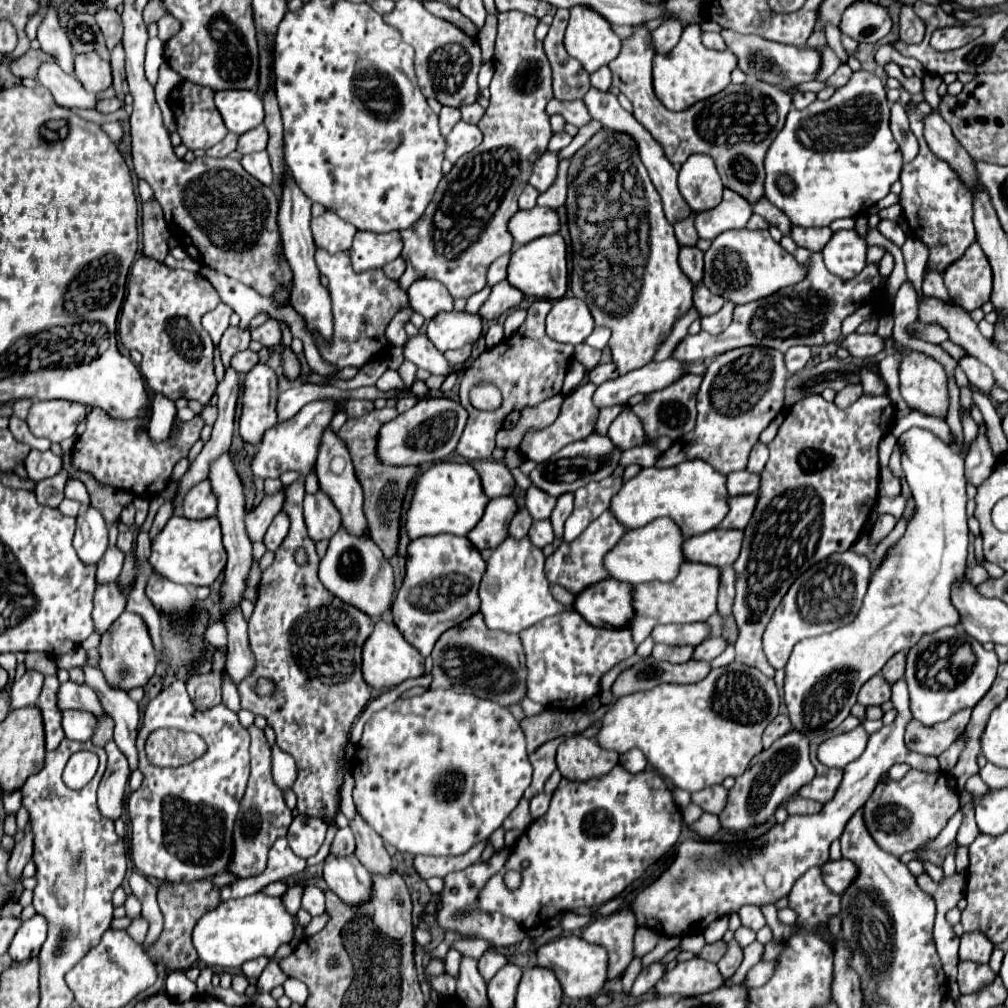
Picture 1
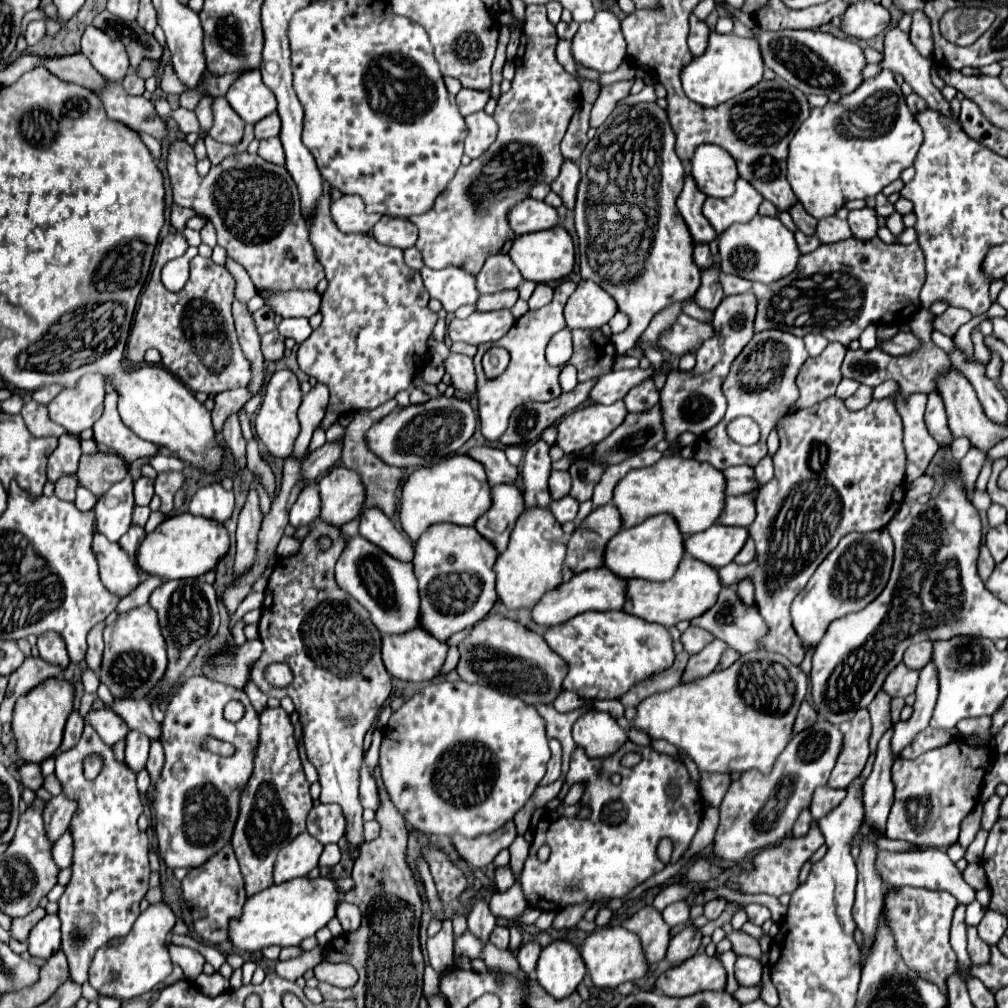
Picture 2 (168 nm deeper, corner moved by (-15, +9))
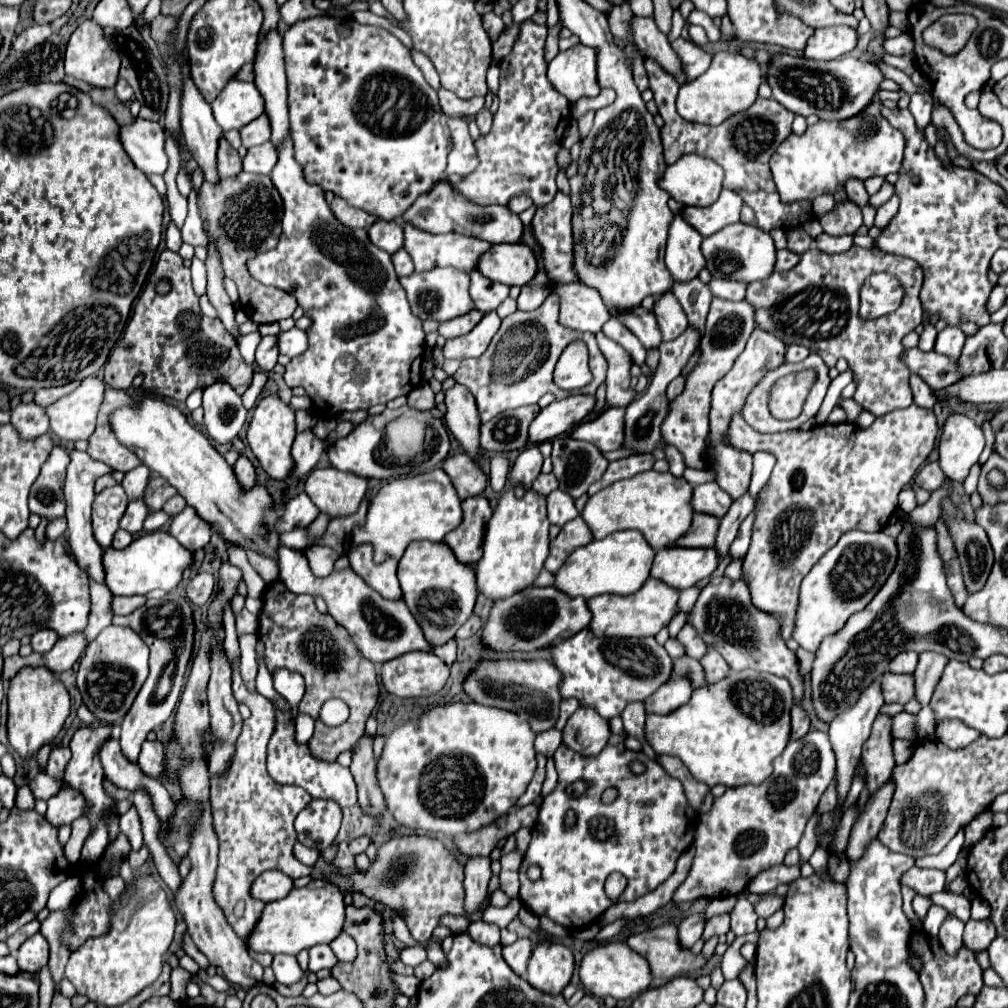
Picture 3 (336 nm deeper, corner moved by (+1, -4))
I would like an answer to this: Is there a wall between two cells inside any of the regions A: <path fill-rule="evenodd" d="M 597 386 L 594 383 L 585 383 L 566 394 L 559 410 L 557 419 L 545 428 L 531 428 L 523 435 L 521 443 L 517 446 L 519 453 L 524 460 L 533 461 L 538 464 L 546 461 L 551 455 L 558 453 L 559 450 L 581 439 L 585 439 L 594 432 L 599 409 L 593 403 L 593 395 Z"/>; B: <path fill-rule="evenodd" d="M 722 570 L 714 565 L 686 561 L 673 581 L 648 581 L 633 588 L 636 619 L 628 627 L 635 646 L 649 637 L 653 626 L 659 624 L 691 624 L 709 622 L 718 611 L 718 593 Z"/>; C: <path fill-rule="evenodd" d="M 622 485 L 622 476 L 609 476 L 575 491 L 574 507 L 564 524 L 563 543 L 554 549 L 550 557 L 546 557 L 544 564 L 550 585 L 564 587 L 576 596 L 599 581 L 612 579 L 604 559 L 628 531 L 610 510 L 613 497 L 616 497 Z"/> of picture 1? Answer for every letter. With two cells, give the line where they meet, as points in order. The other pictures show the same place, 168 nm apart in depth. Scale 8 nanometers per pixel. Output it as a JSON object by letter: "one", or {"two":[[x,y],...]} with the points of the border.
{"A":"one","B":"one","C":{"two":[[609,509],[607,508],[599,515],[574,540],[567,543],[563,542]]}}

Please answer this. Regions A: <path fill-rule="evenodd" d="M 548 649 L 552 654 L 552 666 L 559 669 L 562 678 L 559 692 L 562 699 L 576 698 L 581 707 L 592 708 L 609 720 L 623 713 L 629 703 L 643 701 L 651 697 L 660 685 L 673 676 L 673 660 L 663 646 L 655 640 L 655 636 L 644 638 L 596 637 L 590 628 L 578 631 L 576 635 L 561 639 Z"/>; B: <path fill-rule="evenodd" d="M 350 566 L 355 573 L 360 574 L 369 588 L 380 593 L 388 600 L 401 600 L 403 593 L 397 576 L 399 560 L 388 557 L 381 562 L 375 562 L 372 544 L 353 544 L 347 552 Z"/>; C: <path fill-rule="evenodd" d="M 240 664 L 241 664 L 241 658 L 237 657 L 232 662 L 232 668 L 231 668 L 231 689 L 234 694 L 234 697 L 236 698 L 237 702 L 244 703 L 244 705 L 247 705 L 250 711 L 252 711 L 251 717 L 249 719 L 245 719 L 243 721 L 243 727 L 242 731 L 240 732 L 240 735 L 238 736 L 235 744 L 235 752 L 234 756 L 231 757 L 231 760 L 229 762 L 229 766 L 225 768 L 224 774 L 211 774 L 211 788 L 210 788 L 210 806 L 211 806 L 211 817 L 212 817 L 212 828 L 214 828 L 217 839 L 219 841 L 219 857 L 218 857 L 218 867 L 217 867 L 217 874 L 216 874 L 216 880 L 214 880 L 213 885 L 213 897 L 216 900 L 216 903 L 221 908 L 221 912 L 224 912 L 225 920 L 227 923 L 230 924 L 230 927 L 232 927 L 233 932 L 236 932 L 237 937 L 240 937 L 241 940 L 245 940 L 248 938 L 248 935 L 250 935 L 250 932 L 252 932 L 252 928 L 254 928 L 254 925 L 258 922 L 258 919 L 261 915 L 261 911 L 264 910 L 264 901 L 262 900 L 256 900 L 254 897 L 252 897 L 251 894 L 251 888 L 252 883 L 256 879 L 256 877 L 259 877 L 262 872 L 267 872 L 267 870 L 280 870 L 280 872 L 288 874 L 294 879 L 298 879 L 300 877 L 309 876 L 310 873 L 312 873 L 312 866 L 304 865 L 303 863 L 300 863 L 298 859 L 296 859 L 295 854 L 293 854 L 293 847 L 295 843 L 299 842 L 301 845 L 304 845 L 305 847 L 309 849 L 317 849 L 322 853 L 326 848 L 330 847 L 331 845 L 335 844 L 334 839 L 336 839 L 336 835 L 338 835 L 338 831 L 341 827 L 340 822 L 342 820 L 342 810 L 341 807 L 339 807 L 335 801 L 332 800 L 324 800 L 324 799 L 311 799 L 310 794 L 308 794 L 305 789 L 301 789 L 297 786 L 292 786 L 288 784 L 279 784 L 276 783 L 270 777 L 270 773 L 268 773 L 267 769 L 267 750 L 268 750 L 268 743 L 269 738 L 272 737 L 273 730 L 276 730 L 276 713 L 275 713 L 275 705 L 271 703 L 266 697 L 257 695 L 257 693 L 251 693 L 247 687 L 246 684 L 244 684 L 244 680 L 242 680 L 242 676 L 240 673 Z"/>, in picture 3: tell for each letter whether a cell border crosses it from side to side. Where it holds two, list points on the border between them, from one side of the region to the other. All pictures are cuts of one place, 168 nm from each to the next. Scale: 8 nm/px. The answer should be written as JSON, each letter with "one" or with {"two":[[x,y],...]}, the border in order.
{"A":"one","B":"one","C":{"two":[[311,799],[294,819],[293,829],[297,841]]}}

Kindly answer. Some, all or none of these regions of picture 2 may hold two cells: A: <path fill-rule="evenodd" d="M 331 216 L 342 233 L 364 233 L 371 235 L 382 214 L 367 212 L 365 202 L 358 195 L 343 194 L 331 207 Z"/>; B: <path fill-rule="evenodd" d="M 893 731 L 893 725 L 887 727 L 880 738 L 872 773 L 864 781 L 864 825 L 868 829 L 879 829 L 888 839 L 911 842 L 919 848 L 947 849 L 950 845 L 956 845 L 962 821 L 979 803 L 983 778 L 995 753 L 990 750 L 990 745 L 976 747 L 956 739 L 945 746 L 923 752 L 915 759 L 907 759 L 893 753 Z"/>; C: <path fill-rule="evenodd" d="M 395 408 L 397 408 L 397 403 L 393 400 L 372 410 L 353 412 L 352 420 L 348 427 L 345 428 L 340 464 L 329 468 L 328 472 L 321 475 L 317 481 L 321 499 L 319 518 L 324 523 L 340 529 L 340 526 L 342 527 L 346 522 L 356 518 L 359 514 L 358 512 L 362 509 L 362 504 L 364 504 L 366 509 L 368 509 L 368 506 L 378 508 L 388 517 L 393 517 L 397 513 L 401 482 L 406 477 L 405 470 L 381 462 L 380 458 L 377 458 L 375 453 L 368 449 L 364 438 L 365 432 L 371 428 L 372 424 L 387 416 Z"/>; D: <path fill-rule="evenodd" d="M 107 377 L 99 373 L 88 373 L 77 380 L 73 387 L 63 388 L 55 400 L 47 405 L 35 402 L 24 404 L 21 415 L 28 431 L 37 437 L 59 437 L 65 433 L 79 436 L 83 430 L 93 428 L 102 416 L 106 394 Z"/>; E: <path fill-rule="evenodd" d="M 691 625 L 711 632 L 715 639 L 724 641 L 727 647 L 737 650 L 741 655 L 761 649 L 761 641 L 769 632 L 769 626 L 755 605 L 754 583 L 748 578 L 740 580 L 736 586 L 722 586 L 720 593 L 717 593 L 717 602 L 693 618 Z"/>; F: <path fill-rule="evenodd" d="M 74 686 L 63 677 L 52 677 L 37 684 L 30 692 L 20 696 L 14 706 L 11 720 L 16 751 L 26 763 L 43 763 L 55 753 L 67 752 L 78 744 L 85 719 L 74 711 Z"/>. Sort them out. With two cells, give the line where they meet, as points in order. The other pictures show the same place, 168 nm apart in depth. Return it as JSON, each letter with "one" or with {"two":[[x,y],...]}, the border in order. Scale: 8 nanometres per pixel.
{"A":"one","B":{"two":[[898,756],[890,769],[894,794],[884,833]]},"C":{"two":[[340,464],[354,469],[360,475],[366,492],[364,503]]},"D":{"two":[[47,404],[50,417],[67,432]]},"E":{"two":[[736,586],[739,596],[747,604],[754,605]]},"F":{"two":[[73,710],[65,721],[57,752]]}}

